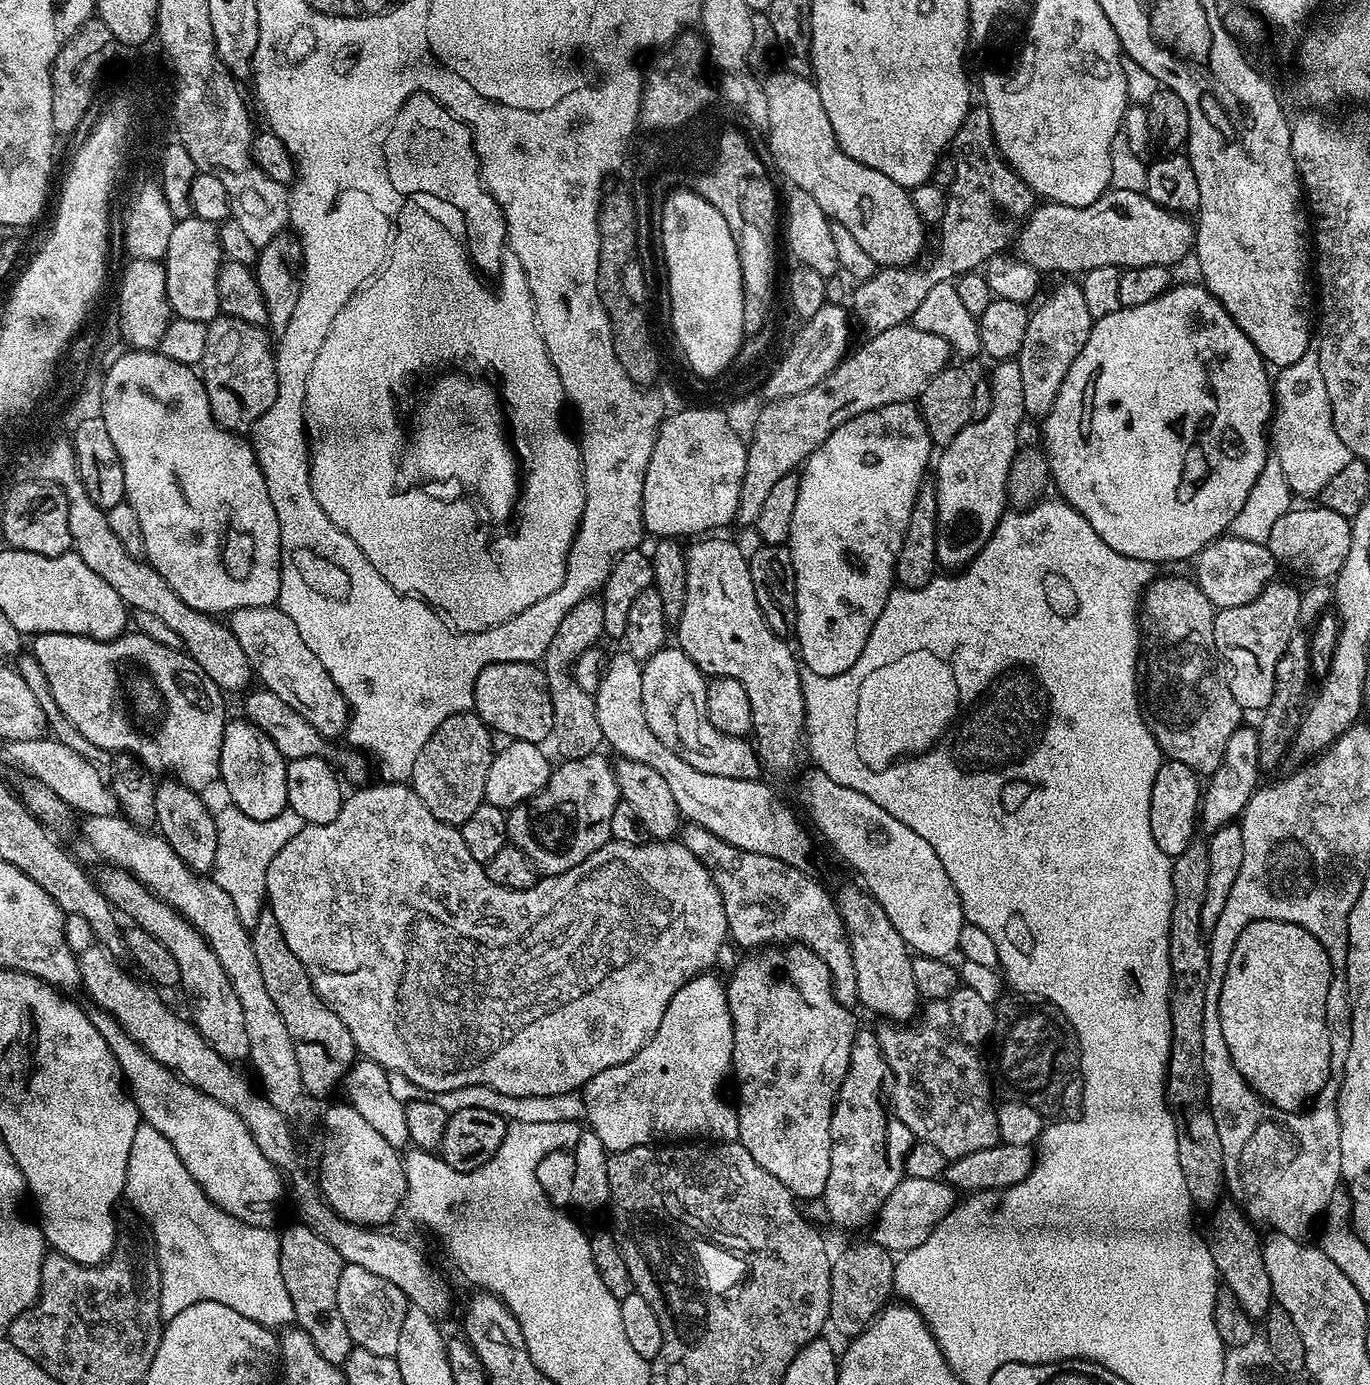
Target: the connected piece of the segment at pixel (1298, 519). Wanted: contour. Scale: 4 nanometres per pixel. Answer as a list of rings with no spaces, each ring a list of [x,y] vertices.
[[[1321,504],[1315,507],[1289,509],[1274,522],[1267,545],[1279,565],[1286,565],[1296,572],[1308,574],[1309,579],[1322,582],[1335,577],[1344,564],[1350,552],[1352,523],[1349,517]]]

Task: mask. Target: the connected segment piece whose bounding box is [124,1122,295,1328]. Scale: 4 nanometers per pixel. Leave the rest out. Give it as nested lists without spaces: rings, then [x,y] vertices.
[[[142,1122],[138,1130],[134,1130],[124,1187],[133,1206],[142,1215],[148,1216],[148,1224],[152,1227],[150,1240],[154,1245],[156,1264],[160,1267],[161,1321],[172,1320],[174,1314],[186,1310],[186,1306],[194,1306],[204,1300],[222,1302],[264,1327],[284,1328],[295,1321],[293,1303],[286,1284],[282,1282],[279,1235],[273,1229],[242,1223],[222,1211],[194,1182],[174,1146],[170,1146],[170,1142],[158,1134],[154,1126]]]

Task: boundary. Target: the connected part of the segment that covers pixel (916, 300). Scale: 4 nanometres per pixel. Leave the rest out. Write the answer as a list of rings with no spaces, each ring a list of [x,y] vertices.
[[[976,106],[968,111],[962,126],[958,126],[954,134],[950,145],[950,155],[952,161],[956,163],[956,173],[954,182],[946,190],[948,205],[938,225],[940,237],[936,240],[936,253],[933,254],[932,261],[929,264],[921,263],[919,266],[907,268],[877,267],[876,273],[871,278],[861,280],[855,285],[850,312],[853,317],[860,316],[861,322],[869,328],[867,330],[869,333],[875,334],[882,330],[890,330],[899,324],[909,323],[914,310],[918,310],[922,298],[926,298],[930,286],[955,281],[956,277],[964,275],[965,272],[975,272],[985,262],[991,261],[995,252],[1002,251],[1007,244],[1009,247],[1010,241],[1017,235],[1018,225],[1027,221],[1034,207],[1032,189],[1028,187],[1025,180],[1012,171],[996,148],[987,108]]]

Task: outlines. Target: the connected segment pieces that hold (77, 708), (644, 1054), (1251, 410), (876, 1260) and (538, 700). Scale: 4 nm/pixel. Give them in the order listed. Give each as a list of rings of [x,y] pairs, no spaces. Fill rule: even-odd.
[[[132,630],[127,634],[116,637],[115,640],[92,640],[88,636],[71,636],[70,634],[54,634],[53,632],[41,632],[31,637],[32,648],[30,654],[42,666],[42,672],[46,674],[51,703],[56,703],[60,707],[60,712],[76,727],[76,732],[84,740],[89,740],[92,748],[105,748],[107,752],[113,754],[126,752],[129,756],[140,761],[149,772],[153,774],[171,773],[181,784],[193,790],[205,790],[212,783],[220,780],[220,759],[222,758],[222,738],[224,737],[224,726],[226,715],[224,716],[225,693],[220,691],[220,687],[215,684],[194,662],[187,652],[180,648],[172,648],[162,642],[154,642],[154,638],[142,635],[141,632]]]
[[[701,974],[695,976],[693,980],[687,980],[678,990],[678,994],[674,994],[674,998],[670,998],[670,1006],[666,1006],[666,1010],[662,1014],[662,1022],[658,1026],[654,1038],[650,1038],[646,1042],[646,1046],[642,1046],[642,1050],[638,1050],[638,1054],[634,1054],[634,1058],[628,1059],[618,1066],[608,1067],[584,1085],[582,1089],[582,1108],[585,1119],[587,1120],[588,1118],[589,1124],[587,1125],[592,1132],[598,1134],[598,1138],[601,1138],[604,1148],[611,1153],[665,1140],[700,1138],[696,1136],[708,1133],[712,1136],[710,1138],[716,1142],[734,1142],[739,1139],[735,1107],[731,1103],[729,1105],[725,1104],[721,1094],[722,1086],[727,1076],[729,1079],[731,1073],[732,1047],[734,1046],[734,1029],[732,1028],[732,1015],[730,1014],[730,1006],[728,1005],[728,989],[723,979],[720,981],[718,977],[708,975],[712,974]]]
[[[1177,283],[1154,298],[1154,302],[1146,302],[1146,306],[1121,307],[1114,314],[1106,314],[1095,321],[1090,330],[1090,338],[1086,338],[1086,346],[1082,346],[1078,358],[1074,358],[1058,390],[1058,398],[1054,398],[1054,406],[1042,420],[1042,448],[1048,459],[1050,480],[1054,488],[1056,484],[1057,490],[1061,492],[1059,495],[1063,503],[1078,510],[1078,514],[1082,514],[1082,518],[1086,518],[1086,522],[1094,526],[1098,538],[1102,538],[1102,542],[1106,542],[1110,550],[1118,550],[1118,554],[1126,554],[1126,558],[1138,558],[1154,566],[1172,564],[1175,560],[1191,561],[1207,544],[1221,539],[1231,527],[1232,519],[1246,500],[1246,494],[1250,492],[1265,462],[1270,458],[1270,440],[1266,433],[1274,415],[1273,377],[1254,342],[1250,342],[1250,338],[1242,334],[1234,318],[1226,314],[1224,307],[1209,294],[1203,283],[1195,283]]]
[[[871,1242],[856,1244],[832,1261],[830,1270],[830,1314],[831,1327],[836,1327],[847,1338],[863,1334],[876,1317],[893,1299],[896,1282],[896,1260],[893,1253]]]
[[[502,662],[486,666],[476,679],[472,703],[474,712],[488,728],[500,731],[504,738],[543,745],[544,739],[551,737],[554,708],[544,673],[535,663]]]

